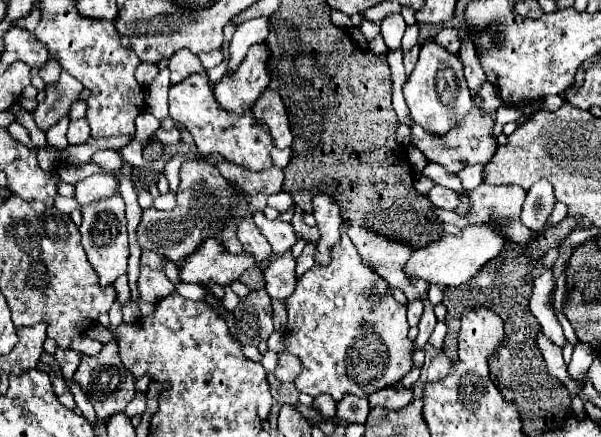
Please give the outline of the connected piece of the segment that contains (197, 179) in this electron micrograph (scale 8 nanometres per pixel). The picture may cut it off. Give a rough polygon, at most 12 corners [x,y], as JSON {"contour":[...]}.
{"contour":[[207,161],[181,165],[177,207],[145,209],[143,251],[173,261],[215,237],[229,211],[225,179]]}

